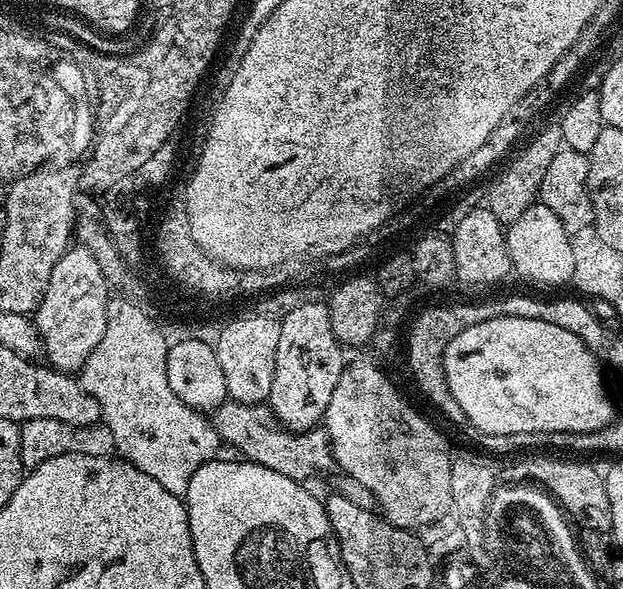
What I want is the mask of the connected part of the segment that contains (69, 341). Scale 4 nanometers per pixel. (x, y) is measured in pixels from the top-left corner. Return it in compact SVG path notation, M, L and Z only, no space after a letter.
M72 246L57 261L43 299L33 312L36 331L42 340L42 350L47 355L46 362L56 371L78 372L93 349L97 348L97 343L105 333L109 300L107 290L109 284L89 248Z

